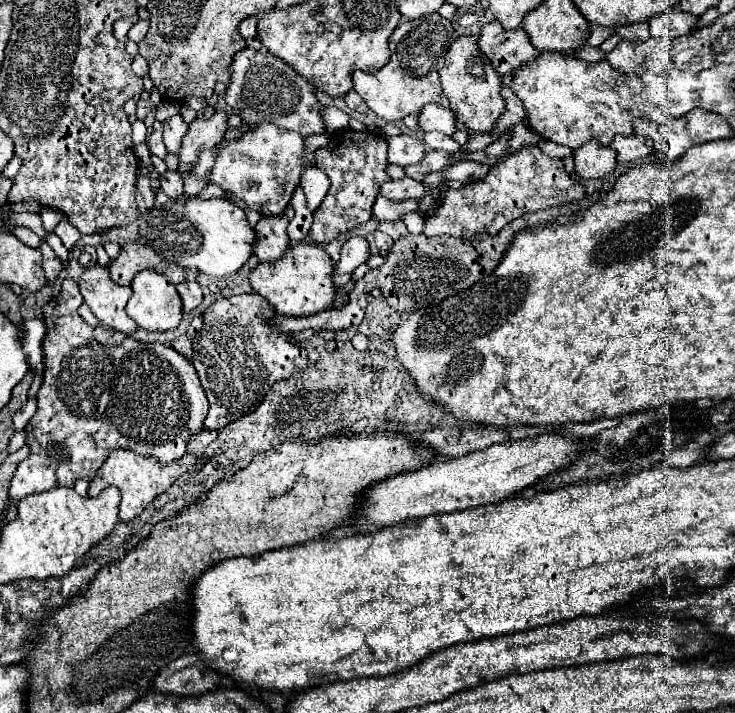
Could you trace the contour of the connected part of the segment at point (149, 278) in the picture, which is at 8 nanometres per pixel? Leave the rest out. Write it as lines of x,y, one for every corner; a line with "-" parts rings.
143,270
137,272
133,282
133,296
127,302
127,314
145,330
149,332
165,332
165,330
173,330
179,326
181,318
183,318
183,302
181,296
177,294
175,286
159,272
155,270

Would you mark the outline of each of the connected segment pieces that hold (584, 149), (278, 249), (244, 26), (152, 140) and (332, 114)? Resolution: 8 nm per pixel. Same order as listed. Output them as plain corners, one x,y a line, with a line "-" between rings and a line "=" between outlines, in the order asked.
589,140
581,148
577,148
573,152
573,162
575,162
575,176
579,176
581,180
605,178
617,166
615,150
603,146
599,140
=
277,216
277,218
261,218
255,226
255,244
253,252
259,256
261,262
271,262
279,258
287,246
289,246
289,236
287,236
287,224
289,218
=
249,16
247,20
243,20
239,24
239,34
247,40
247,38
255,38
257,36
257,18
=
155,120
155,122
151,124
151,134
149,134
149,138
147,138
147,144
149,144
151,154
155,154
155,156
159,156
159,158
165,158
165,156
167,156
167,150
165,150
165,144
163,144
161,134
163,134
161,122
=
323,106
321,108
321,118
325,122
325,130
331,130
331,132
345,130
347,122
349,122
349,116
343,110
333,108
333,106

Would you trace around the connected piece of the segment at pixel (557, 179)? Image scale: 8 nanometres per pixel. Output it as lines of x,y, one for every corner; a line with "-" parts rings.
525,146
499,164
495,164
489,174
479,180
465,184
459,190
443,194
439,208
425,218
425,236
459,236
471,238
477,232
497,234
505,224
527,212
537,212
543,208
559,206
571,200
579,200
583,188
575,186
573,178
567,174
561,158
551,158
543,154
537,146

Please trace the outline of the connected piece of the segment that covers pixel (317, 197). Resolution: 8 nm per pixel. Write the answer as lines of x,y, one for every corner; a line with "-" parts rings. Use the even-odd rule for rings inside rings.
311,164
311,166
307,166
307,168
303,170
303,174
301,174
301,184
299,184
299,186
303,188
303,192
305,192
305,196
307,196
309,210
313,212
313,210
319,208
319,204
323,202
323,196
325,196
327,190
329,190
329,178
327,178
327,174
325,174
319,166

